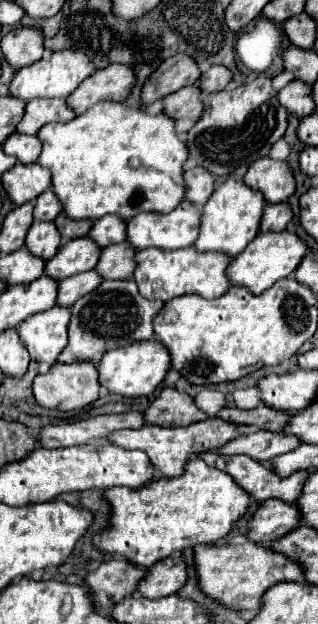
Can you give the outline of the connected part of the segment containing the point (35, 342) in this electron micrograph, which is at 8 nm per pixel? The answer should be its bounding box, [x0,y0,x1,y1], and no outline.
[18,306,70,366]

